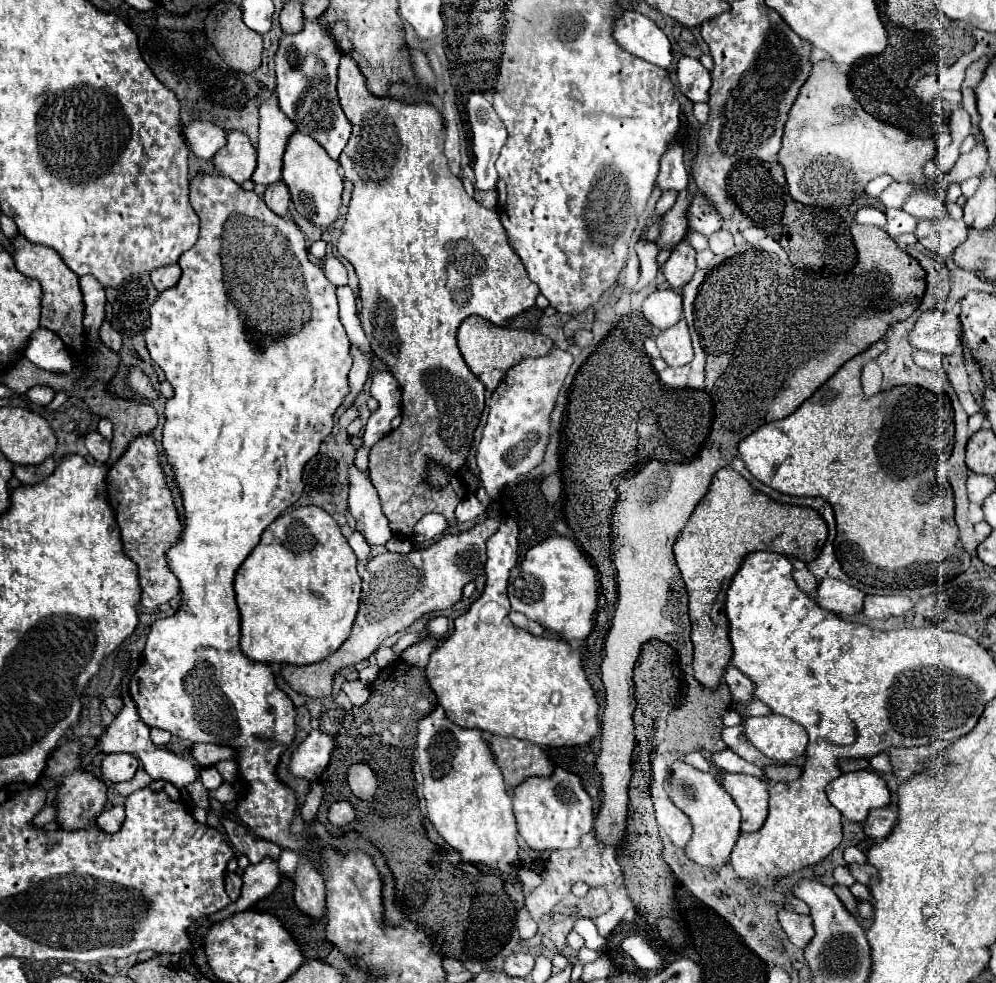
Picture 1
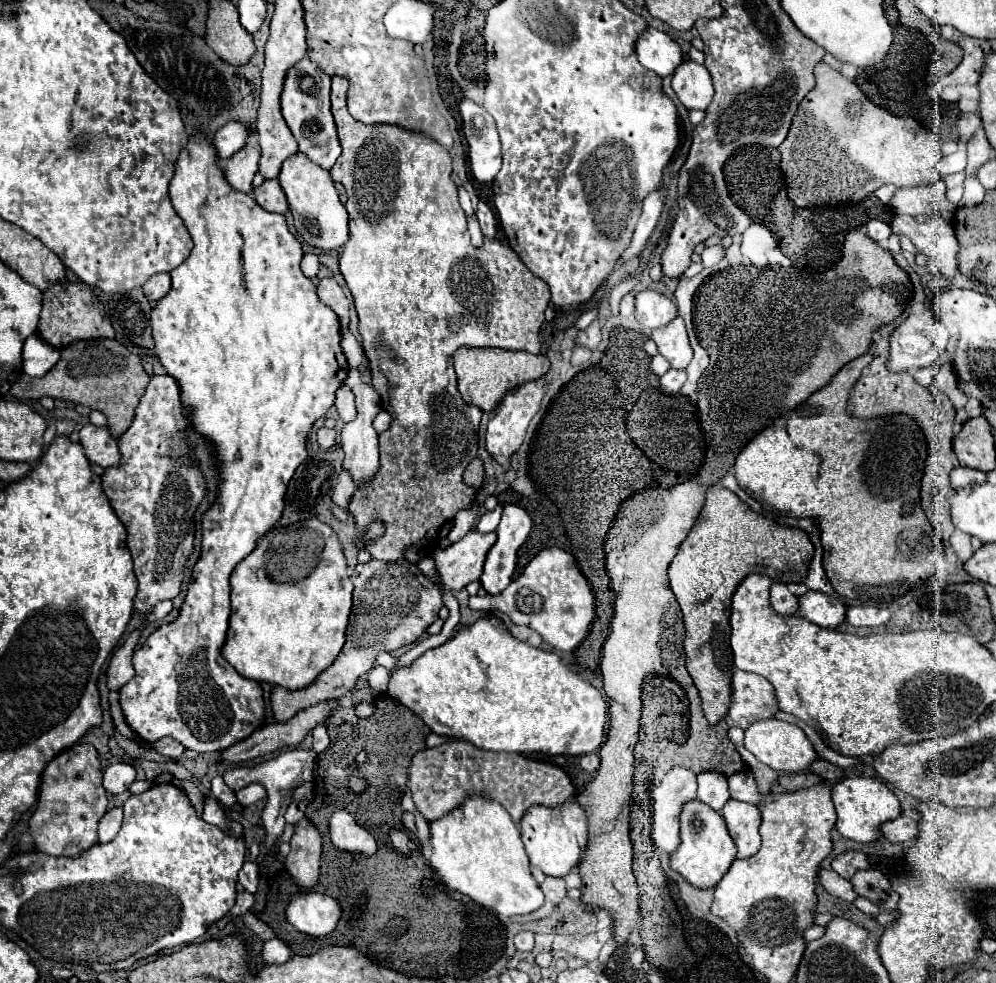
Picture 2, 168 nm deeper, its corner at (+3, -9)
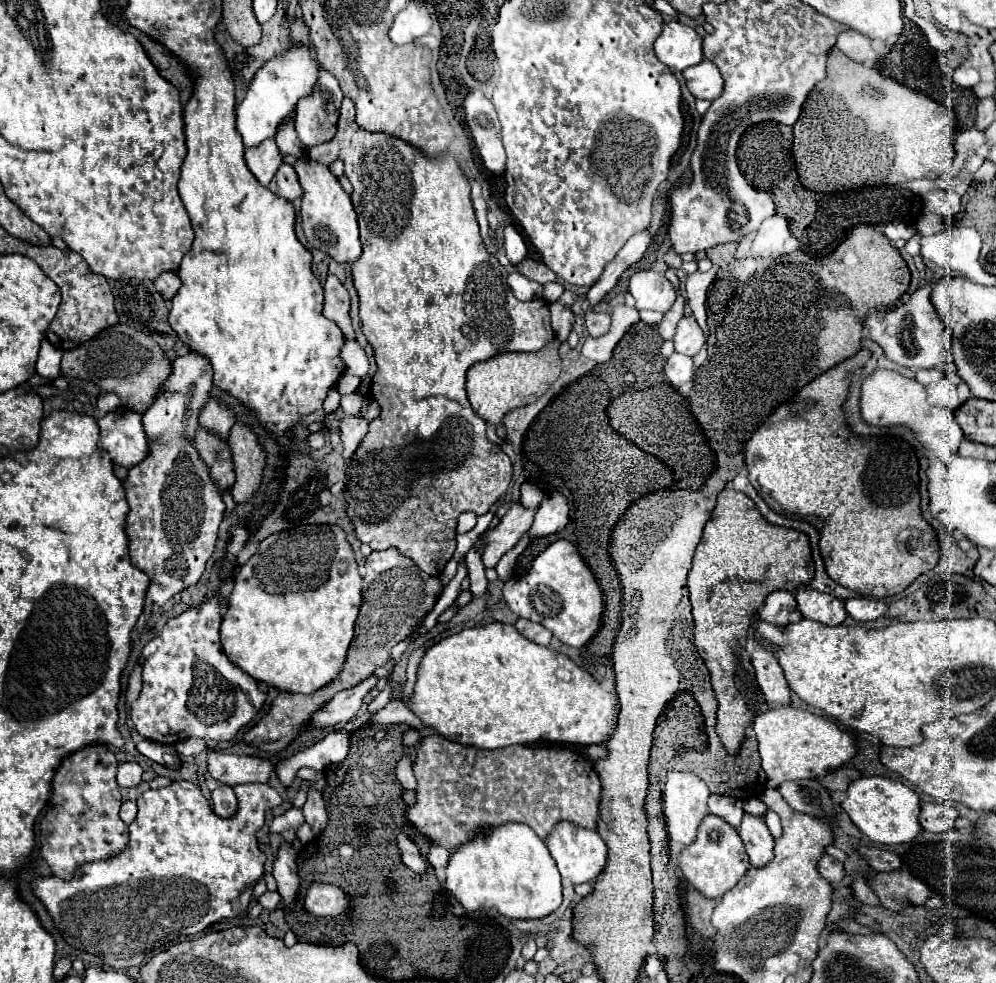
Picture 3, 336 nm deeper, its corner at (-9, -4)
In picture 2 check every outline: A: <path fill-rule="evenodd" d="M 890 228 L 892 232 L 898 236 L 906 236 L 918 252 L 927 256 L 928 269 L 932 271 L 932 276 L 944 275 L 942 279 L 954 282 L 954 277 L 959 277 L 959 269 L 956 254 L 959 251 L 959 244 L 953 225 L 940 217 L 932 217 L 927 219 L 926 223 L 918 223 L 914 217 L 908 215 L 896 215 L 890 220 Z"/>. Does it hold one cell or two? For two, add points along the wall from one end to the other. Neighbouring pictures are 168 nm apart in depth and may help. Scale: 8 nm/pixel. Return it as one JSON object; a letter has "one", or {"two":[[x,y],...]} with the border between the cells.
{"A":"one"}

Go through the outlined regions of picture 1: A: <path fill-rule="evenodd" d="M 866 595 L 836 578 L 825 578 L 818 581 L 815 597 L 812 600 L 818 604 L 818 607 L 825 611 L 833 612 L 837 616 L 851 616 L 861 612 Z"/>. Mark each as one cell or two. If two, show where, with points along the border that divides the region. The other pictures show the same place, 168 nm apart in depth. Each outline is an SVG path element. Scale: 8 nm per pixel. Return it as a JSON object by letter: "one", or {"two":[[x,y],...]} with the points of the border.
{"A":"one"}

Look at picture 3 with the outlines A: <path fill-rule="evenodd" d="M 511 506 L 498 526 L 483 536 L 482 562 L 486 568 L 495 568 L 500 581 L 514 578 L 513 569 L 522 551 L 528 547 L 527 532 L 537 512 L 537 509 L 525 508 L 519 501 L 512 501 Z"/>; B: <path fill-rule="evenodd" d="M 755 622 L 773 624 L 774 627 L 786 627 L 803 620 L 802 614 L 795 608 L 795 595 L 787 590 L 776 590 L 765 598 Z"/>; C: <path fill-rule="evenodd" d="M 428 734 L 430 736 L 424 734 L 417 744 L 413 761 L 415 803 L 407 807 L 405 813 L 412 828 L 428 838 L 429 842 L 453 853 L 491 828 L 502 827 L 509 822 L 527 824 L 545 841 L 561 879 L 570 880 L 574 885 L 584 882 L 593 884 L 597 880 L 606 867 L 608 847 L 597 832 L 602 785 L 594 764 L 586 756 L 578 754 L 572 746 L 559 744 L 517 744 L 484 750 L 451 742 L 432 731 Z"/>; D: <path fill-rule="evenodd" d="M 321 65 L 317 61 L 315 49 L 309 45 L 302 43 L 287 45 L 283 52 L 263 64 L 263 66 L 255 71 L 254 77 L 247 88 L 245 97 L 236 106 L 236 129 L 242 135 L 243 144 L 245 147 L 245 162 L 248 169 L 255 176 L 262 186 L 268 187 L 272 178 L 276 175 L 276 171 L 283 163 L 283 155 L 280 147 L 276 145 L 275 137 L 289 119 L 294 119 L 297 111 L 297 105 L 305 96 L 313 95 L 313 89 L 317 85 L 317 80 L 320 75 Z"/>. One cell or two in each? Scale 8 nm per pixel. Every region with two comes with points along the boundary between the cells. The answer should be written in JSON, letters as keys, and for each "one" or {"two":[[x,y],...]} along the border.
{"A":{"two":[[526,534],[495,564],[495,567]]},"B":"one","C":{"two":[[596,831],[563,820],[552,829],[545,841]]},"D":{"two":[[274,138],[269,137],[256,145],[245,147]]}}

